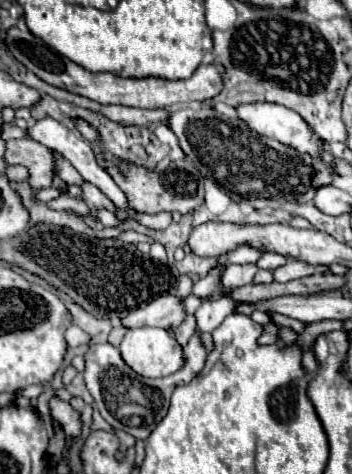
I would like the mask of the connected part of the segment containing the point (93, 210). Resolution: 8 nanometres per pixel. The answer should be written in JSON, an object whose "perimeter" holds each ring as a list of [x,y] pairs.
{"perimeter":[[[82,182],[80,184],[80,190],[82,190],[82,200],[88,204],[88,208],[90,208],[90,216],[94,218],[94,220],[98,220],[98,210],[100,208],[106,208],[106,210],[110,210],[110,212],[116,212],[118,210],[118,206],[98,188],[98,186],[94,186],[94,184],[90,184],[90,182]]]}

